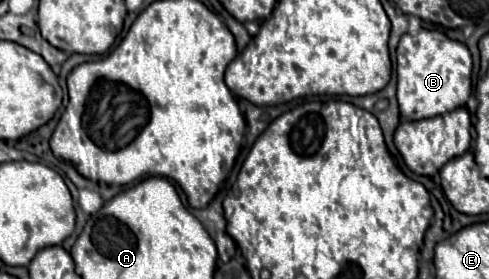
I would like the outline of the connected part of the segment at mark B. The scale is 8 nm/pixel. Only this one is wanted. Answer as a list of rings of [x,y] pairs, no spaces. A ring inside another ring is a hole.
[[[422,28],[418,34],[404,34],[396,48],[398,62],[398,104],[402,120],[432,118],[460,108],[472,90],[472,56],[466,44],[448,38],[438,30]]]

